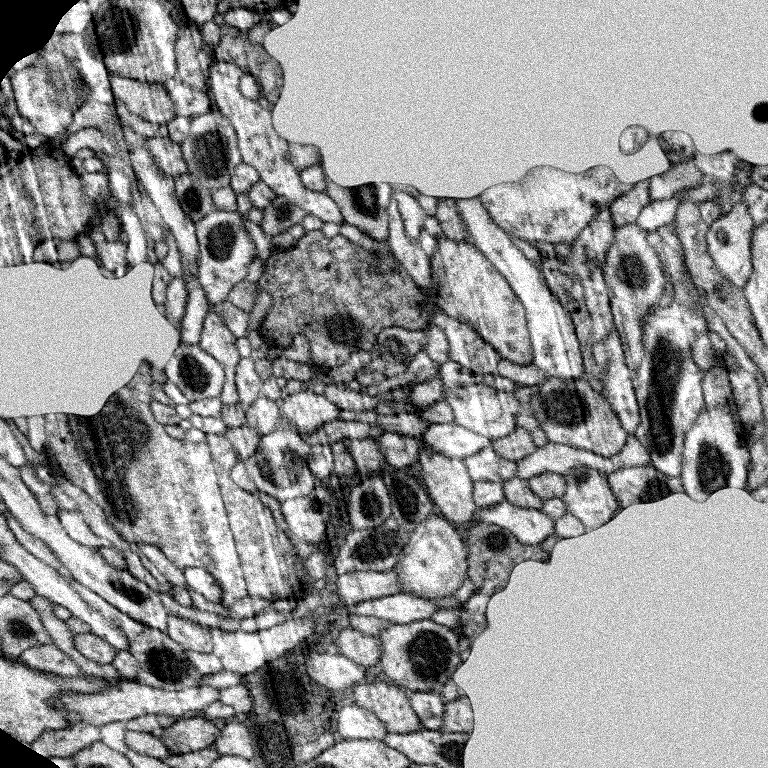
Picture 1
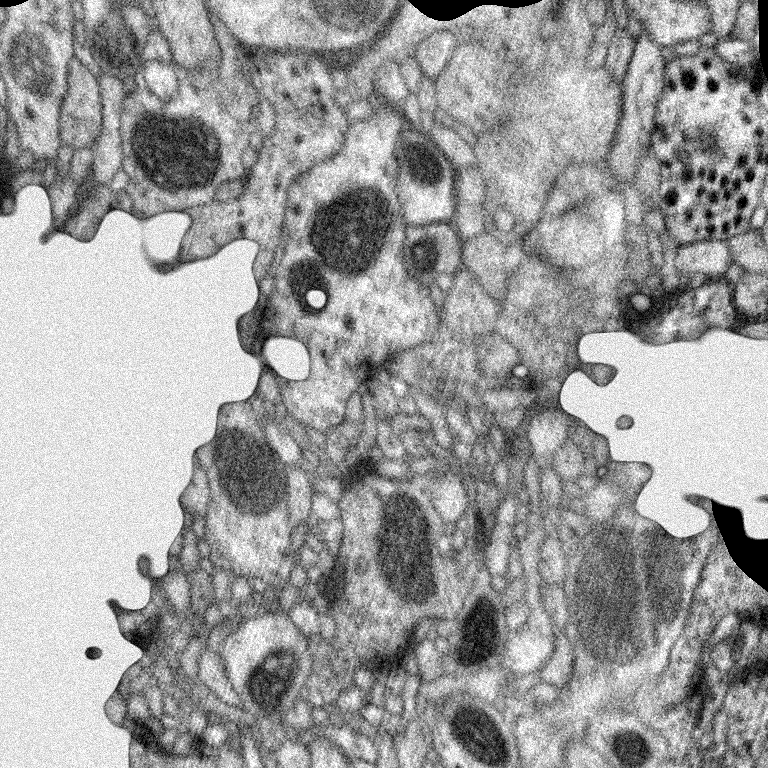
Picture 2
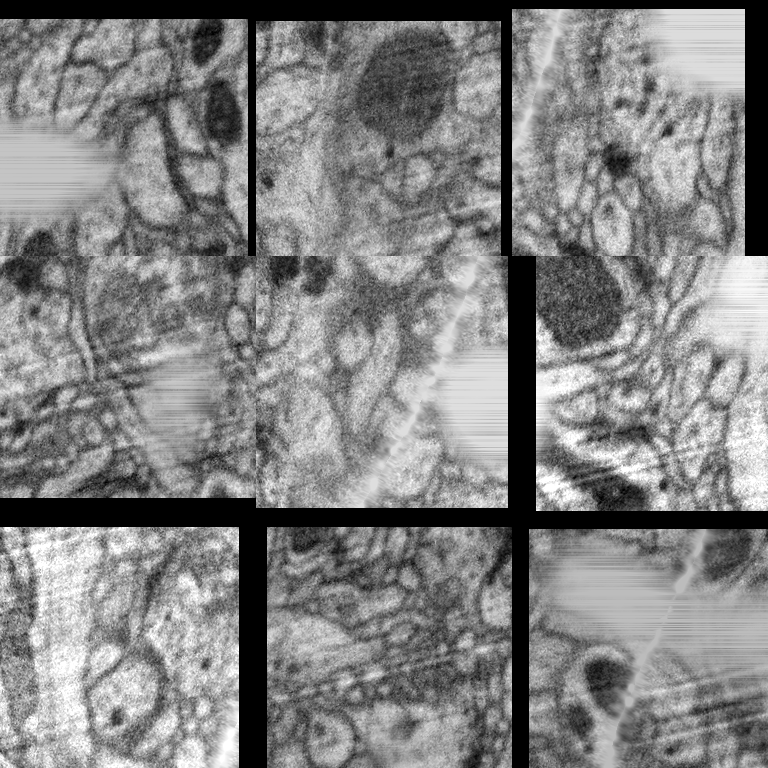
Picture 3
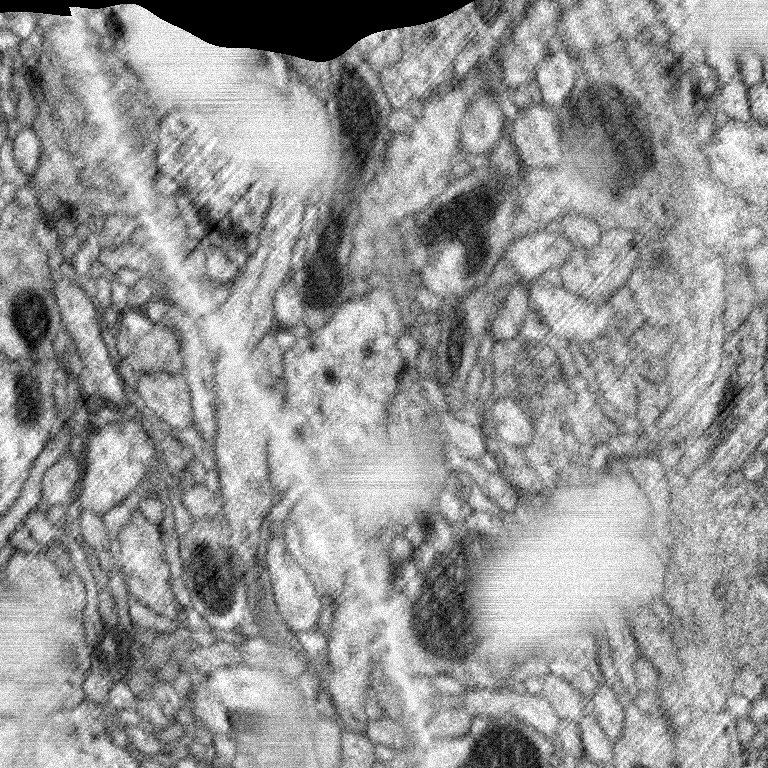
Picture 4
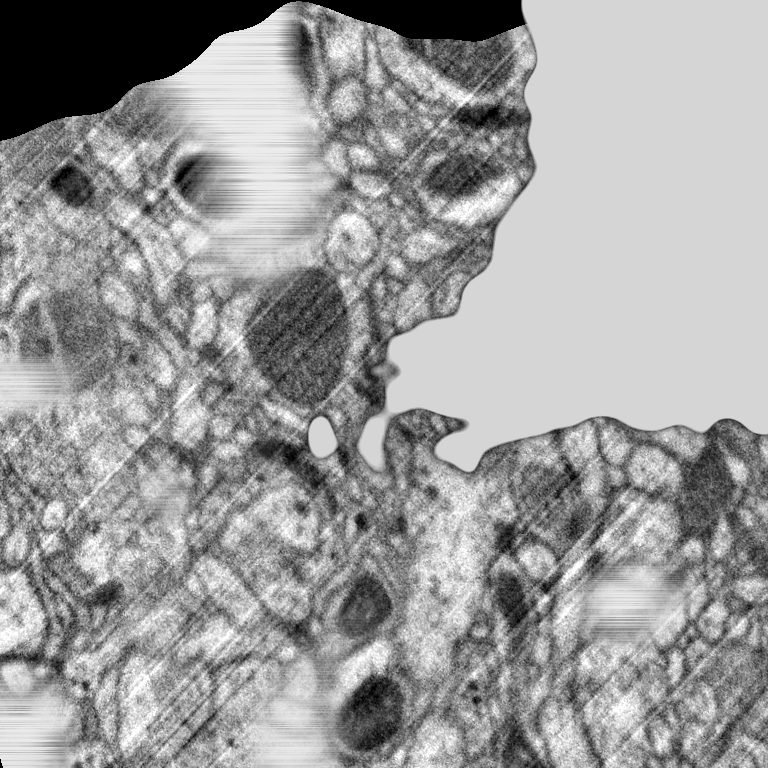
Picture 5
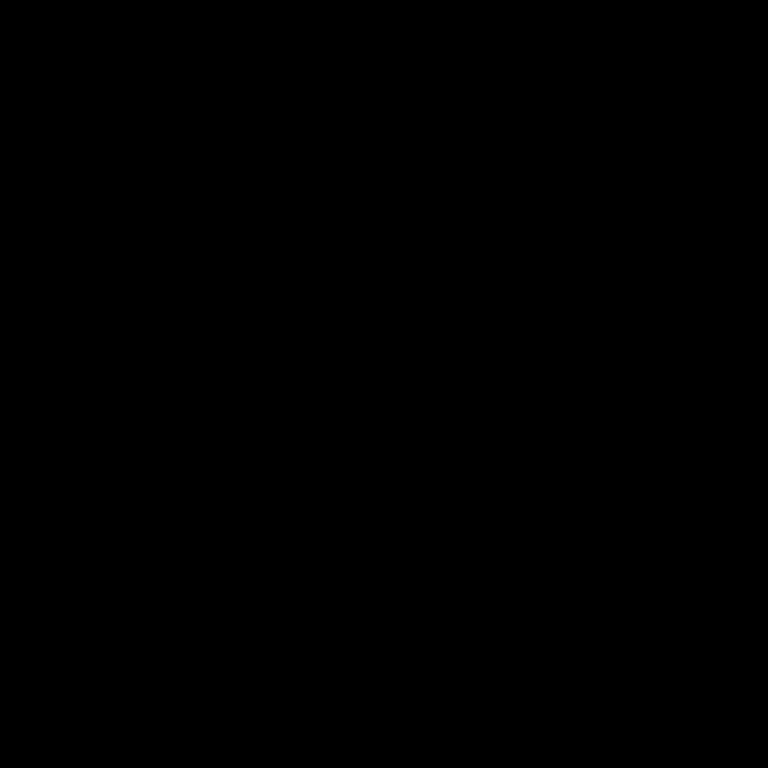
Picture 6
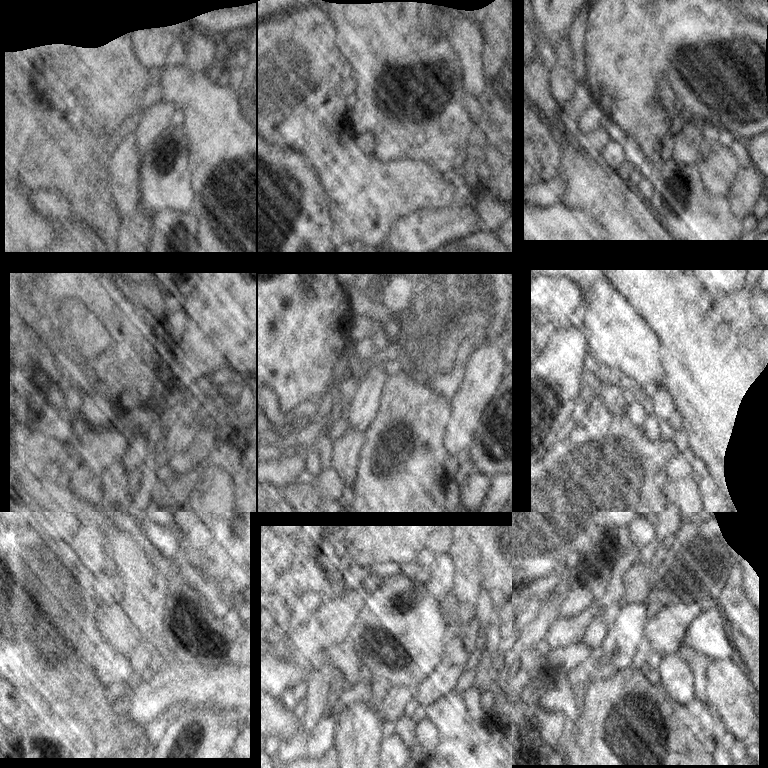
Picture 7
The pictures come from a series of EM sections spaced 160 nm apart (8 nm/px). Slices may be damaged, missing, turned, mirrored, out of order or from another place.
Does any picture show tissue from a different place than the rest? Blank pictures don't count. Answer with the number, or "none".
1

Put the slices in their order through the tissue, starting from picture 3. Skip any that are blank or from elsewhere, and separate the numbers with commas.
3, 4, 5, 2, 7

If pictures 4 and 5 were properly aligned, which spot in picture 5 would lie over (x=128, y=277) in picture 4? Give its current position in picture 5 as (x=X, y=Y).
(x=716, y=568)

